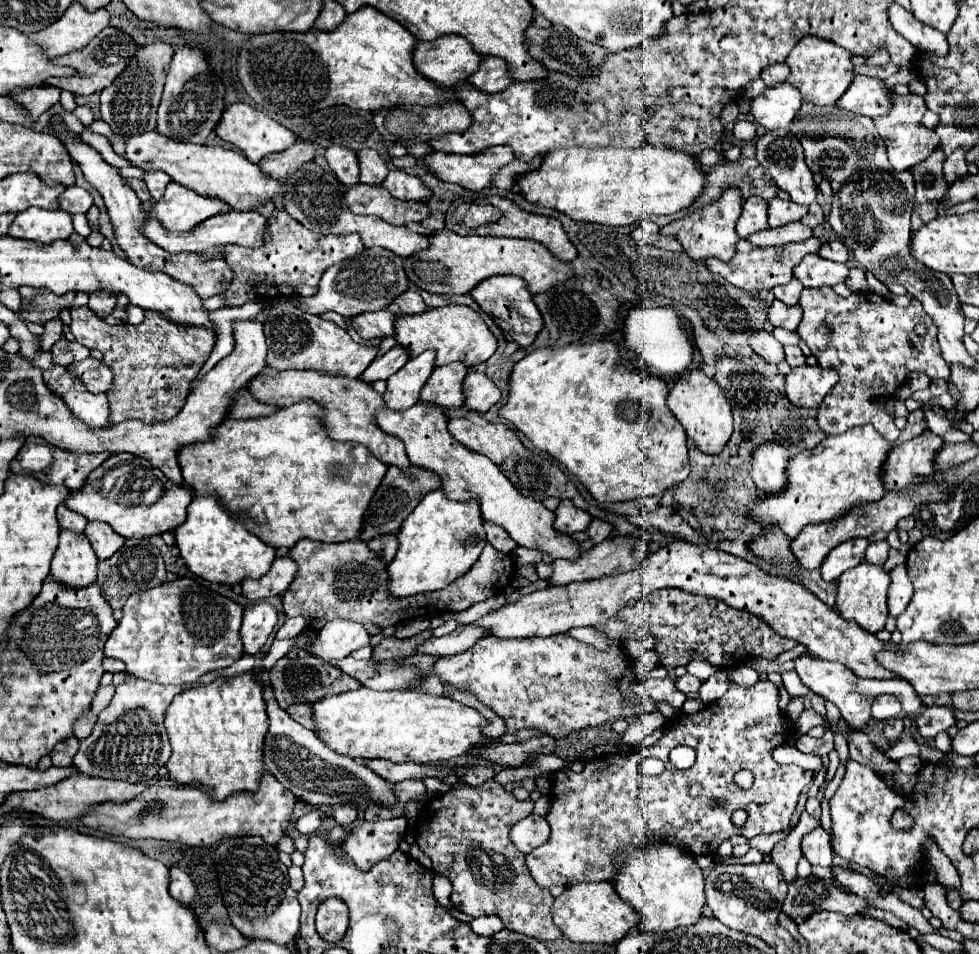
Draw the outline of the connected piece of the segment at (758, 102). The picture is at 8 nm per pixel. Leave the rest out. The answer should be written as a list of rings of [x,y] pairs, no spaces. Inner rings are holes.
[[[780,83],[776,87],[766,87],[758,97],[750,101],[748,115],[760,127],[772,131],[790,125],[796,111],[802,105],[802,95],[796,87]]]

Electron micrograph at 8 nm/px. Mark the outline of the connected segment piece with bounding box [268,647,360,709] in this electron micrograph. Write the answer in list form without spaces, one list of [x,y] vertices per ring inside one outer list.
[[[298,647],[290,649],[282,659],[278,659],[276,665],[268,673],[270,673],[270,683],[274,689],[276,701],[280,703],[282,709],[288,709],[294,703],[312,705],[326,695],[338,695],[338,693],[346,693],[346,691],[360,687],[360,683],[356,679],[348,677],[340,669],[332,667],[330,663],[324,663],[318,657],[312,657],[306,649],[298,649]]]

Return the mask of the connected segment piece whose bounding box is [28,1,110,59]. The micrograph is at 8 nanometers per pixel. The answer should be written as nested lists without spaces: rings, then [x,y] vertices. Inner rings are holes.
[[[72,1],[72,5],[56,23],[44,31],[30,33],[28,37],[44,51],[44,55],[54,59],[70,51],[84,49],[88,41],[92,41],[104,27],[108,27],[108,23],[110,15],[106,9],[88,13],[78,1]]]

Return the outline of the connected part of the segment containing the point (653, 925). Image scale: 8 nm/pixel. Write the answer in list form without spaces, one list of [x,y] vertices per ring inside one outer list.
[[[648,845],[646,849],[626,849],[618,855],[620,867],[616,875],[616,891],[640,915],[640,929],[644,933],[672,931],[676,927],[696,925],[704,907],[704,869],[700,869],[692,855],[672,845]]]

